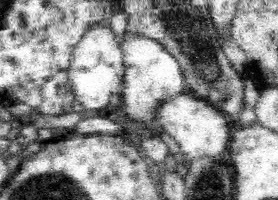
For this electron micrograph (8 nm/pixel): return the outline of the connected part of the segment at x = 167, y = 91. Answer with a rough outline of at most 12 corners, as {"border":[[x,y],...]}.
{"border":[[126,31],[119,100],[154,123],[156,105],[187,92],[178,61],[156,40]]}

